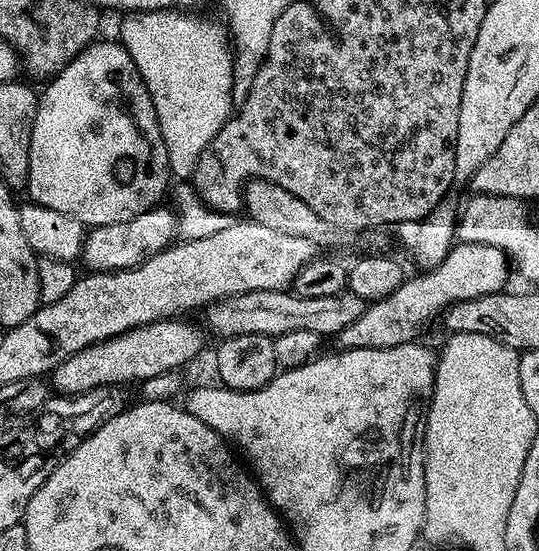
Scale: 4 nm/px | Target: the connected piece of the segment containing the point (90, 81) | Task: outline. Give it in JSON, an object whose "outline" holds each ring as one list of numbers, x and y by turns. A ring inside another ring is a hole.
{"outline":[[114,39,103,40,87,45,87,49,78,52,74,60,71,60,63,69,46,81,39,97,39,109,37,118,33,122,33,142,29,142,29,178,25,189,26,195,34,203,41,206,49,206,49,210,61,210,61,214,69,214,77,218,85,226,100,228,106,224,117,222,129,222,129,218,137,218,137,214,145,214,145,210,156,207,159,200,167,192,167,183,173,180,169,158,165,150,165,138,161,138,161,126,157,122,157,110,153,106,153,98,133,62,133,58,123,49,122,43]]}

